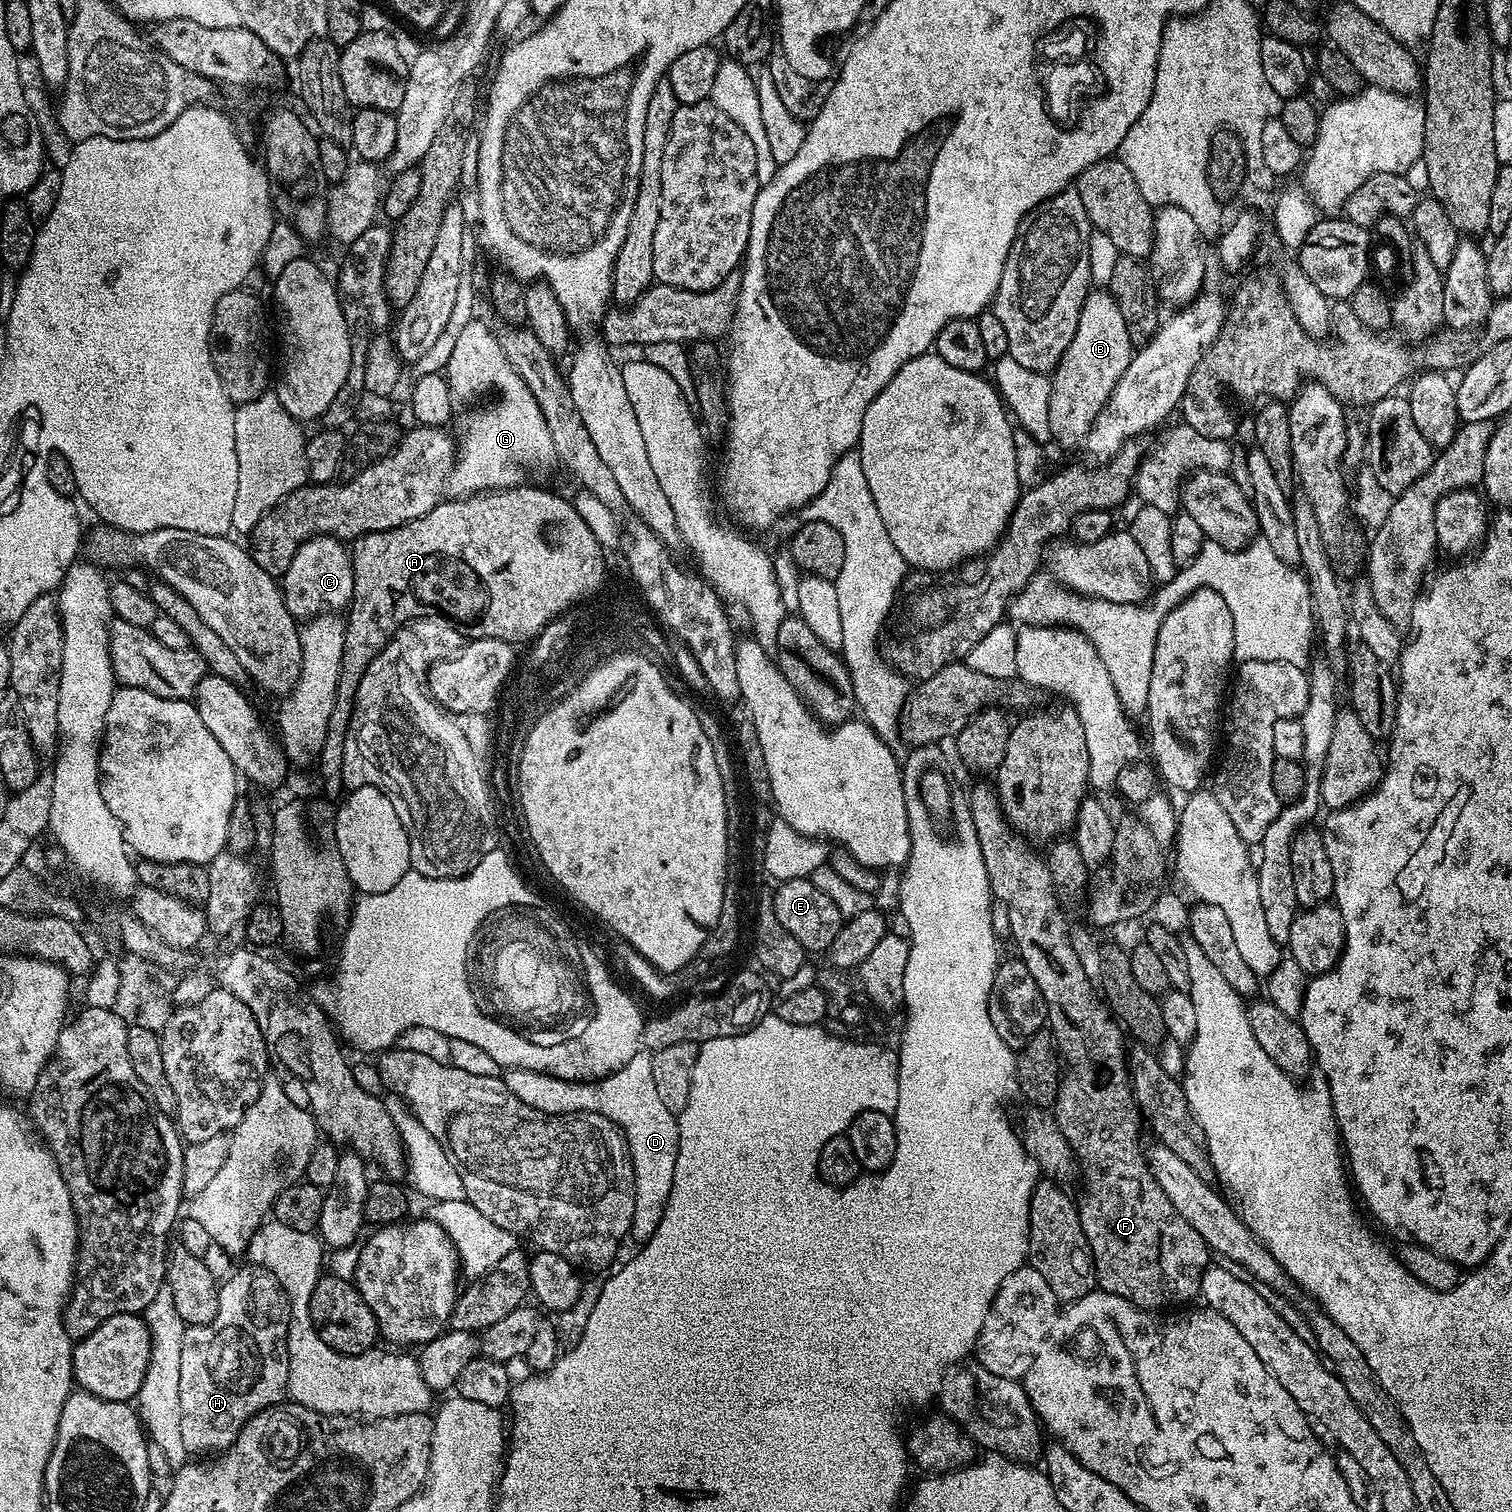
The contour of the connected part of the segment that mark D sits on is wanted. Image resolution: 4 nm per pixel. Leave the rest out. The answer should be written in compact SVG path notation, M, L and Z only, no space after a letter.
M647 1049L633 1051L630 1062L600 1080L563 1080L534 1070L510 1068L503 1073L504 1085L521 1102L551 1116L567 1112L599 1112L624 1133L634 1170L634 1218L631 1239L648 1243L658 1228L669 1201L678 1156L680 1126L677 1115L661 1103L652 1075L652 1055Z

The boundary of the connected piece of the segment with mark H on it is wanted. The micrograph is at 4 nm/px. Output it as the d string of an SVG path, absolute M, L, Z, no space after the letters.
M247 1266L240 1268L228 1281L219 1285L218 1310L215 1316L208 1323L187 1325L182 1336L181 1347L181 1381L179 1383L179 1402L182 1411L182 1442L190 1454L220 1454L228 1449L230 1445L237 1440L238 1434L244 1428L250 1417L254 1417L262 1409L275 1407L281 1403L288 1394L289 1380L289 1352L288 1352L288 1334L289 1322L291 1320L291 1308L289 1306L288 1293L284 1291L276 1277L267 1272L262 1266Z

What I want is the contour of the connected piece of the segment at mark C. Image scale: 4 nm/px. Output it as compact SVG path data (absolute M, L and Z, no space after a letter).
M315 536L296 551L280 582L287 609L297 620L343 611L352 601L354 580L347 547L336 537Z

